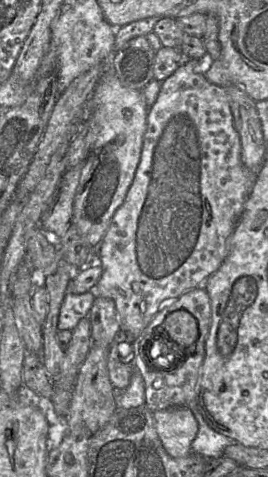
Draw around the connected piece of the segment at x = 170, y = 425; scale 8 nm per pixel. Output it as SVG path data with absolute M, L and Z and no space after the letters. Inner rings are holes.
M171 407L154 413L158 436L173 458L188 456L198 432L198 422L190 408Z

